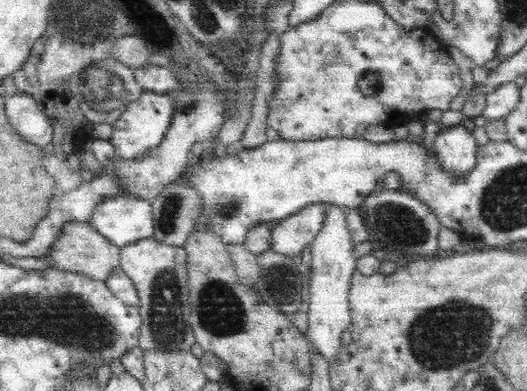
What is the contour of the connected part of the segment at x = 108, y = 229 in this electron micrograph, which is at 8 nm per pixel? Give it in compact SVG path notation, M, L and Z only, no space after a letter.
M140 195L109 198L105 204L97 207L92 217L92 226L121 247L141 238L155 236L152 202Z

